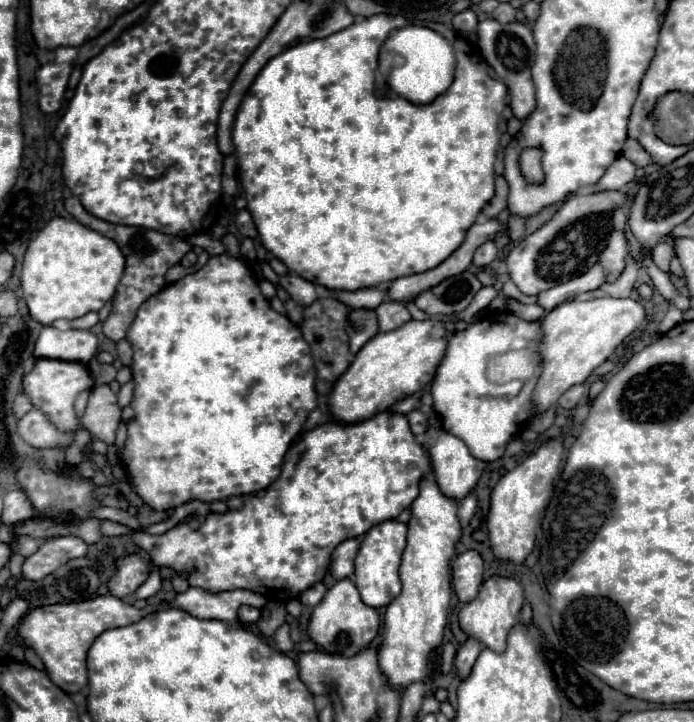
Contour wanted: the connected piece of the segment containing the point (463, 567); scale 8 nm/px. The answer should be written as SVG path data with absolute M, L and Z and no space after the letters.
M474 550L460 554L452 562L452 580L454 580L454 592L458 600L464 604L472 602L484 580L484 566L480 554Z

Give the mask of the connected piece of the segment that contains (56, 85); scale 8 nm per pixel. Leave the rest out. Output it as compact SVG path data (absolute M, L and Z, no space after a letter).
M48 62L36 72L42 112L50 114L60 110L70 72L72 72L72 64L56 64L56 62Z

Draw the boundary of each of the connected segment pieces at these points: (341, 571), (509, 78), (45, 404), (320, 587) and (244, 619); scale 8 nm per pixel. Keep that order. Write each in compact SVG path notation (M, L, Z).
M356 538L344 540L336 546L332 554L332 568L330 568L330 574L334 580L350 578L354 574L354 556L358 554L358 548L360 548L360 542Z
M488 18L488 20L482 20L478 24L476 34L478 34L478 46L480 46L480 52L482 52L484 60L492 66L496 76L510 90L512 114L518 120L524 120L526 116L530 116L530 112L534 110L534 104L536 104L536 100L534 100L534 82L532 82L532 74L530 74L530 66L534 64L534 52L536 52L532 30L526 30L526 26L520 24L520 22L500 24L500 22Z
M40 358L34 366L32 372L28 372L24 376L24 392L30 396L32 404L46 412L46 416L50 416L50 420L62 428L62 430L80 430L82 422L74 412L74 400L80 392L90 390L94 386L90 372L86 368L86 364L82 362L66 362L66 360L50 360L50 358Z
M318 582L318 584L314 584L312 588L308 588L304 594L300 594L298 600L302 602L302 606L306 606L306 608L314 608L316 604L322 602L324 594L326 594L326 586L324 586L322 582Z
M250 606L238 608L238 620L242 624L254 624L254 622L258 622L258 618L260 618L260 610L258 608L250 608Z

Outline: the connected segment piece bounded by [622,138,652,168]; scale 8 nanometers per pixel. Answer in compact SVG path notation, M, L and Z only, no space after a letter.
M628 138L626 140L626 144L624 144L624 150L622 150L622 156L624 158L628 158L630 162L634 162L638 168L644 168L644 166L648 166L648 164L652 164L652 160L650 160L650 154L636 142L636 140L632 140L632 138Z

